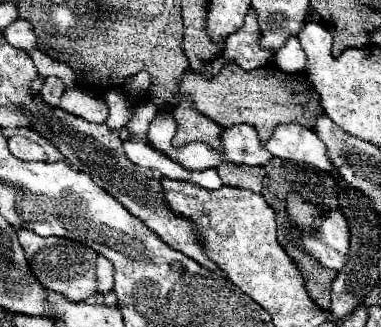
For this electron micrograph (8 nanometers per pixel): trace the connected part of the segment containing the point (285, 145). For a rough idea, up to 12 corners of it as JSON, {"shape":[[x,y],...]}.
{"shape":[[297,123],[265,141],[273,157],[309,163],[337,175],[323,141]]}

